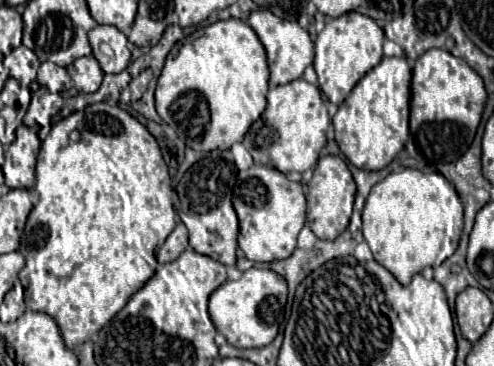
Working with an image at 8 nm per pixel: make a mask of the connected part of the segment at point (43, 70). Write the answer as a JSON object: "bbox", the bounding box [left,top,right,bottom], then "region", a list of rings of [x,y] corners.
{"bbox":[38,63,72,93],"region":[[[42,63],[38,69],[38,83],[46,89],[50,89],[52,93],[60,93],[72,87],[72,79],[68,77],[66,69],[54,63]]]}

